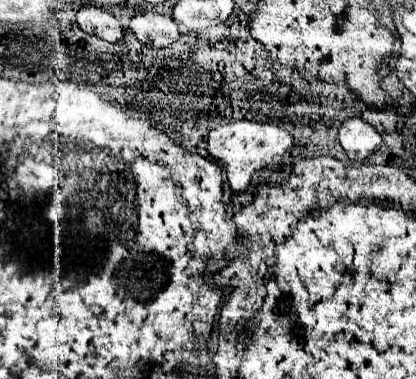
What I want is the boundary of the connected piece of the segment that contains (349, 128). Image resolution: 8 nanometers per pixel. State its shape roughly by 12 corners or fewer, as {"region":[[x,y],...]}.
{"region":[[363,119],[339,127],[339,143],[351,161],[365,161],[381,135]]}

